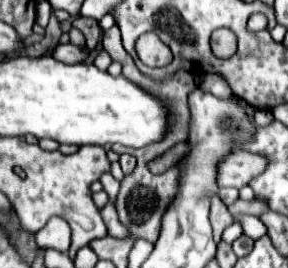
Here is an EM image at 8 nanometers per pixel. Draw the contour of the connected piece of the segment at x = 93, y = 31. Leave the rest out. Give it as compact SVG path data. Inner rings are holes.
M79 16L79 18L73 20L73 26L83 32L85 40L87 40L87 48L89 50L95 50L97 44L99 44L99 38L101 38L99 22L95 18L83 18L83 16Z

